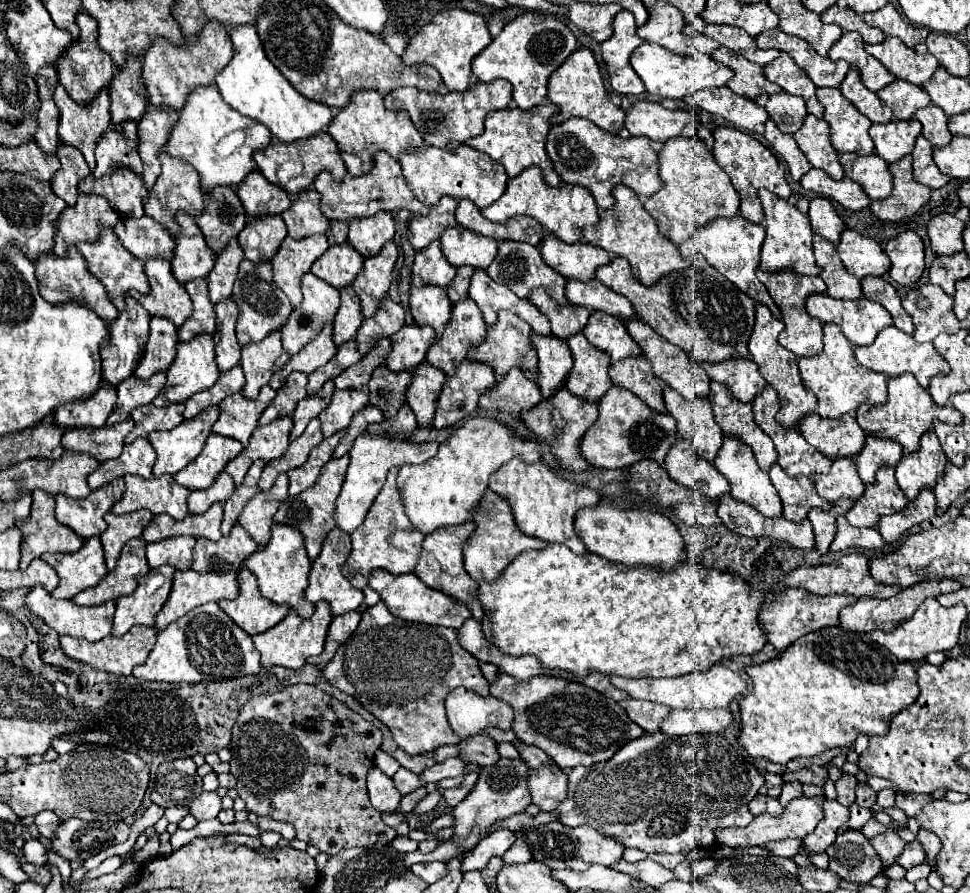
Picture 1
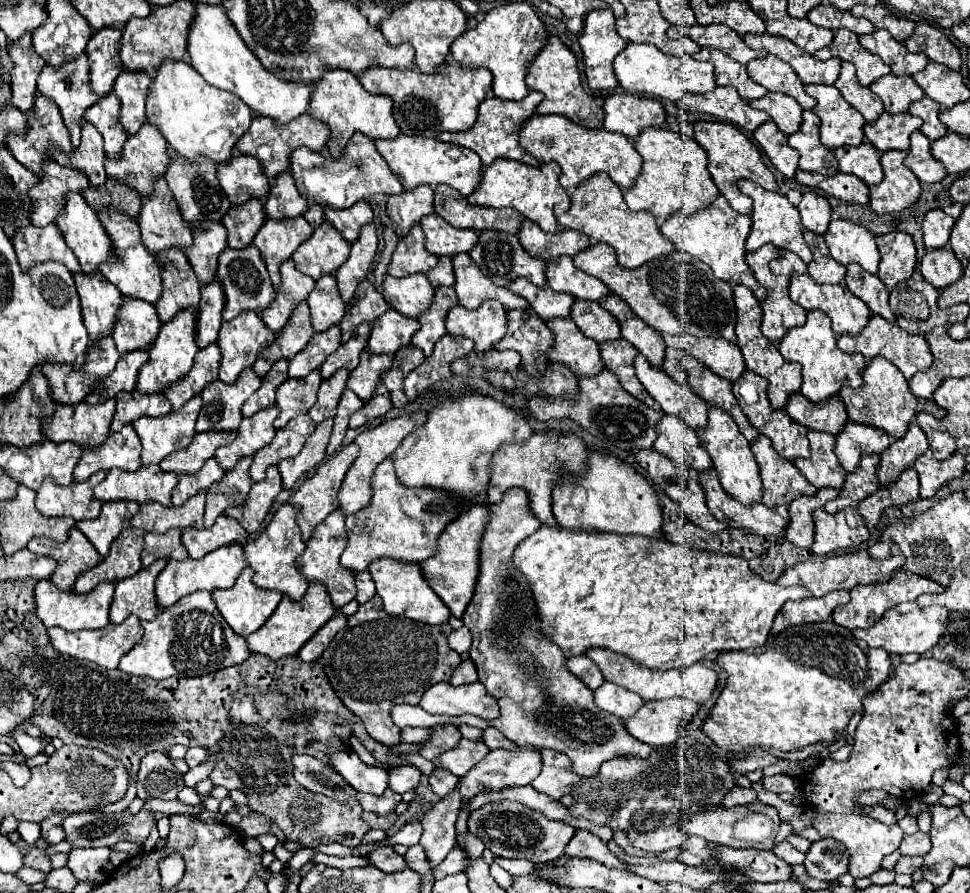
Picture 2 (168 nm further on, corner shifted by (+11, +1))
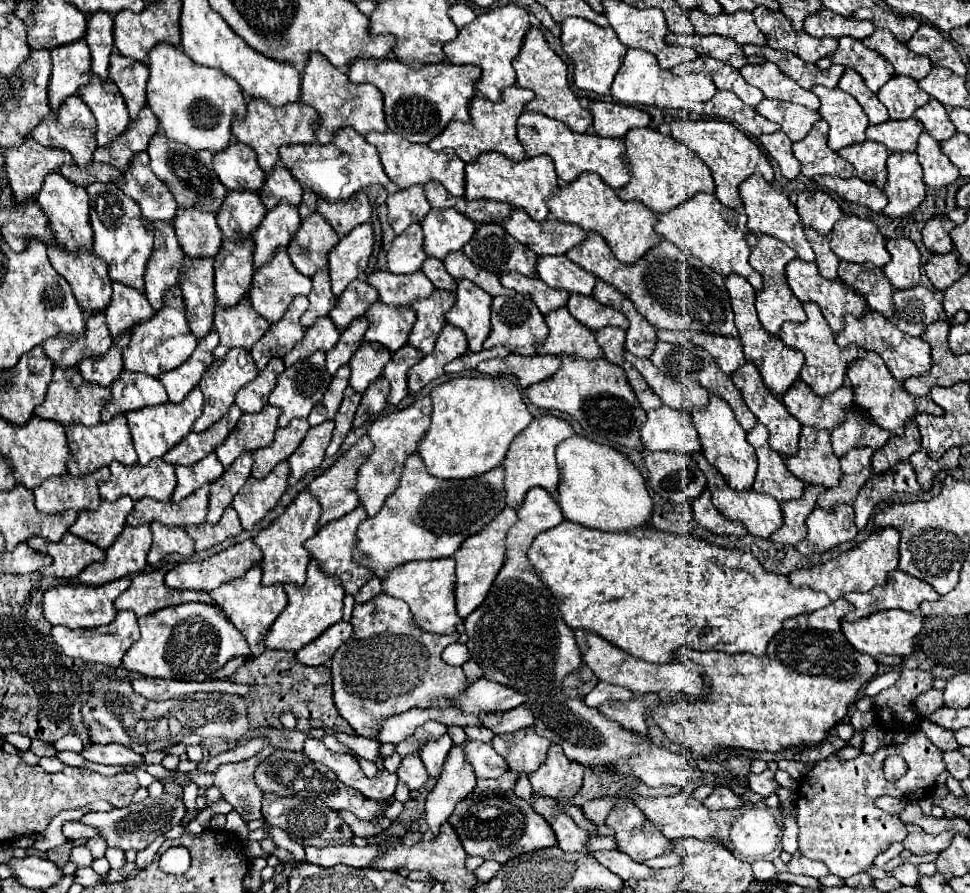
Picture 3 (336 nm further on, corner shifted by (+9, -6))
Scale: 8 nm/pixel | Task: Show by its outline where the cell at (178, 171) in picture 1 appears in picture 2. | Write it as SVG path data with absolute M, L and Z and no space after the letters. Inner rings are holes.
M144 123L142 129L126 141L120 161L106 159L106 173L110 175L110 179L124 183L130 189L138 191L138 195L150 197L154 193L154 183L158 181L158 177L166 175L168 165L170 165L170 153L168 153L166 139L162 137L162 133L154 131L150 123Z

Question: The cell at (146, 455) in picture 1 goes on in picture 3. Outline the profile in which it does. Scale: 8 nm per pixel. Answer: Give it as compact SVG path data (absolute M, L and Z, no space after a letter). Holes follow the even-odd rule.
M124 414L114 416L110 422L98 422L96 426L84 426L84 424L76 424L76 422L68 424L66 438L68 438L68 448L70 448L70 458L66 462L66 468L72 476L84 476L88 472L94 472L100 466L108 466L114 460L128 464L128 466L138 462Z

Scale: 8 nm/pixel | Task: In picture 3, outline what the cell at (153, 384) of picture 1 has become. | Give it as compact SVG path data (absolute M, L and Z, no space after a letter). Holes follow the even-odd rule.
M122 332L120 338L108 348L106 354L82 358L80 364L78 364L80 374L88 382L110 386L112 380L116 380L116 376L120 374L120 368L122 368L122 348L128 346L128 340L130 340L130 334Z

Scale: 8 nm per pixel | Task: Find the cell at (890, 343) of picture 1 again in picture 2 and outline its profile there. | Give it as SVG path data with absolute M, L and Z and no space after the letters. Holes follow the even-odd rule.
M872 315L870 323L862 329L860 335L856 335L856 337L846 337L846 335L838 337L838 347L846 353L862 353L866 359L884 357L884 359L892 361L904 373L904 377L908 381L914 377L914 373L928 371L932 361L934 361L934 355L928 349L928 343L922 335L910 335L904 329L900 329L898 325L892 325L892 323L888 323L886 319L882 319L878 315Z

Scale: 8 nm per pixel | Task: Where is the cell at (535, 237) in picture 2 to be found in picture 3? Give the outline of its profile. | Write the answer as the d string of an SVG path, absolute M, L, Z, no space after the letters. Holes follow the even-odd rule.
M518 208L512 210L512 214L502 222L502 226L538 256L566 254L570 248L574 248L586 238L586 232L580 226L560 222L556 218L536 222Z

